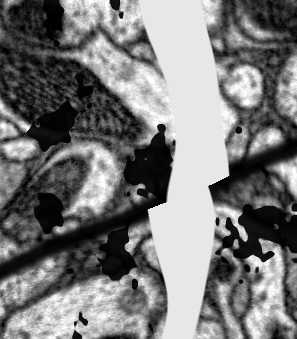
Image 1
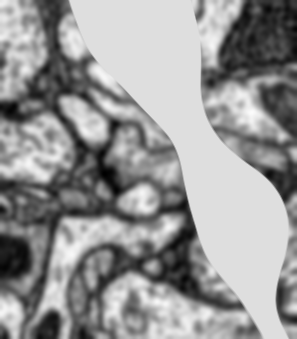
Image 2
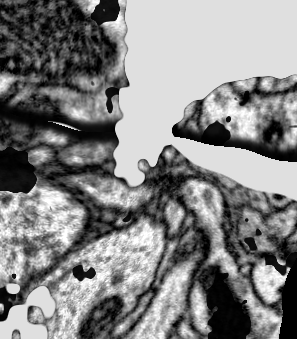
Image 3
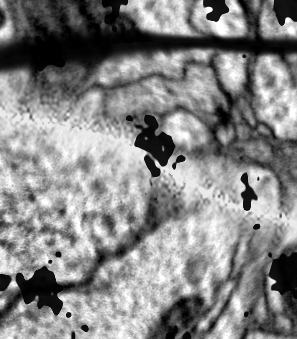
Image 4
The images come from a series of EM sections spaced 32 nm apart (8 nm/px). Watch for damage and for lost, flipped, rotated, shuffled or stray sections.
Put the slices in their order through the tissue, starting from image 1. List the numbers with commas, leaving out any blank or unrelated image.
1, 2, 4, 3

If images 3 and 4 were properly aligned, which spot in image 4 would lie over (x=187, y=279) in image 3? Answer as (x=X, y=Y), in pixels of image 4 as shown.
(x=265, y=263)

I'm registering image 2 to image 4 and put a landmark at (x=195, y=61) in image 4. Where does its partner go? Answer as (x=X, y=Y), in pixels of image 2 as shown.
(x=127, y=123)

